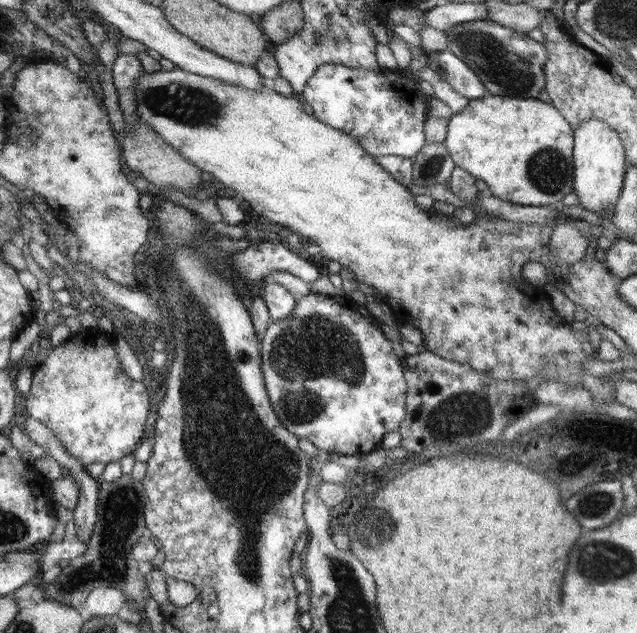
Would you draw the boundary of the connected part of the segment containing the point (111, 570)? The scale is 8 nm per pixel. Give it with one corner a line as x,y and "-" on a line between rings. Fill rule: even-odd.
128,474
112,482
100,482
97,502
97,520
93,534
89,538
84,555
84,564
71,564
63,568
46,588
48,600
60,602
72,607
80,606
87,600
88,594
100,587
116,588
134,602
144,612
146,598
150,597
145,575
139,568
139,562
132,554
140,539
149,535
146,526
147,494
142,481
134,480

